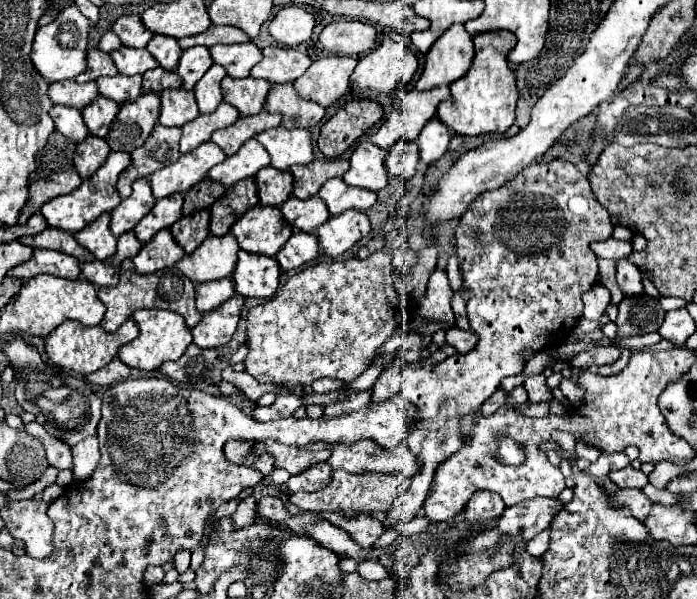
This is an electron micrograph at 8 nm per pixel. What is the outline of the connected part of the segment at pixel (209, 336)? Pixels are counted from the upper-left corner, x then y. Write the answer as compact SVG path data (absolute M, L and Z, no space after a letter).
M233 295L229 301L219 305L219 309L205 313L201 321L195 327L191 327L193 343L201 349L215 349L227 345L239 323L241 307L243 307L243 297Z

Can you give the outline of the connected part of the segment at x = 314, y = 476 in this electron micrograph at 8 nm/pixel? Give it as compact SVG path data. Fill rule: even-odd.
M327 462L317 463L299 475L291 475L287 481L287 487L291 493L317 491L329 483L332 472L333 469Z

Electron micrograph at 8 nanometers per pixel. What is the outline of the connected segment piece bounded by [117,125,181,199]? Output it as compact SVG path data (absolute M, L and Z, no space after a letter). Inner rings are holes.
M163 125L153 127L147 141L137 151L131 153L129 167L119 175L117 193L121 195L121 199L125 199L131 193L131 181L149 177L157 169L163 169L181 157L179 137L181 137L179 127L163 127Z

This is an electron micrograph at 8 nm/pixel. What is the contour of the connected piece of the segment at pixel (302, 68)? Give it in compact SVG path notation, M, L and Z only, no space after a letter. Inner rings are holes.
M265 47L263 59L251 69L255 79L267 79L269 83L289 83L301 77L311 65L311 57L287 49L287 47Z

